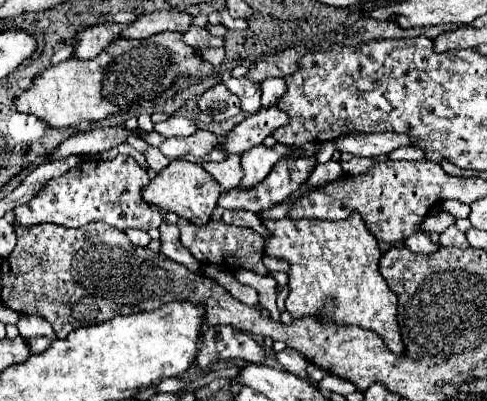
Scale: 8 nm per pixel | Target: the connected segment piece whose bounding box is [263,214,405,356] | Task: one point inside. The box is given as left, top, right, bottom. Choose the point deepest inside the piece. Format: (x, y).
(334, 277)

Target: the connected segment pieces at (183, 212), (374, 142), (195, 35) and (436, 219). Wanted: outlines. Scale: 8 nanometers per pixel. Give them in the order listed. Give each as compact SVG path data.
M173 160L169 166L165 166L143 190L143 198L157 208L163 208L167 212L175 212L181 218L187 218L189 222L195 222L197 226L203 226L211 220L213 210L217 208L219 198L219 182L203 170L201 164L187 162L187 160Z
M349 134L343 138L337 138L337 150L351 152L355 156L371 156L377 158L381 154L389 154L397 148L409 146L411 138L405 134Z
M192 25L191 28L183 33L183 41L193 47L220 47L225 43L223 36L211 35L206 29Z
M447 212L429 214L429 216L421 222L421 232L425 232L425 234L431 234L431 232L441 234L441 232L447 230L453 222L455 222L455 218L453 218L451 214L447 214Z

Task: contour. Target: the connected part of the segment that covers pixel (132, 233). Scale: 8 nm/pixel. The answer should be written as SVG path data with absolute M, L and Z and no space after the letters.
M125 230L125 234L129 236L129 240L135 246L141 246L141 248L147 248L149 242L151 242L151 236L147 232L141 232L141 230Z

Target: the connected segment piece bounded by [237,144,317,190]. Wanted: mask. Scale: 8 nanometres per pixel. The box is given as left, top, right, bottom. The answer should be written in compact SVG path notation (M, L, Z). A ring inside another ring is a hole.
M259 144L259 146L247 150L241 156L243 178L241 178L237 188L249 190L249 188L257 186L259 182L263 182L263 178L267 178L267 174L275 166L275 162L279 162L283 156L291 154L291 150L295 150L297 156L303 156L303 154L315 156L317 144L303 144L303 146L283 146L283 144L277 144L273 148L267 148L263 144Z

